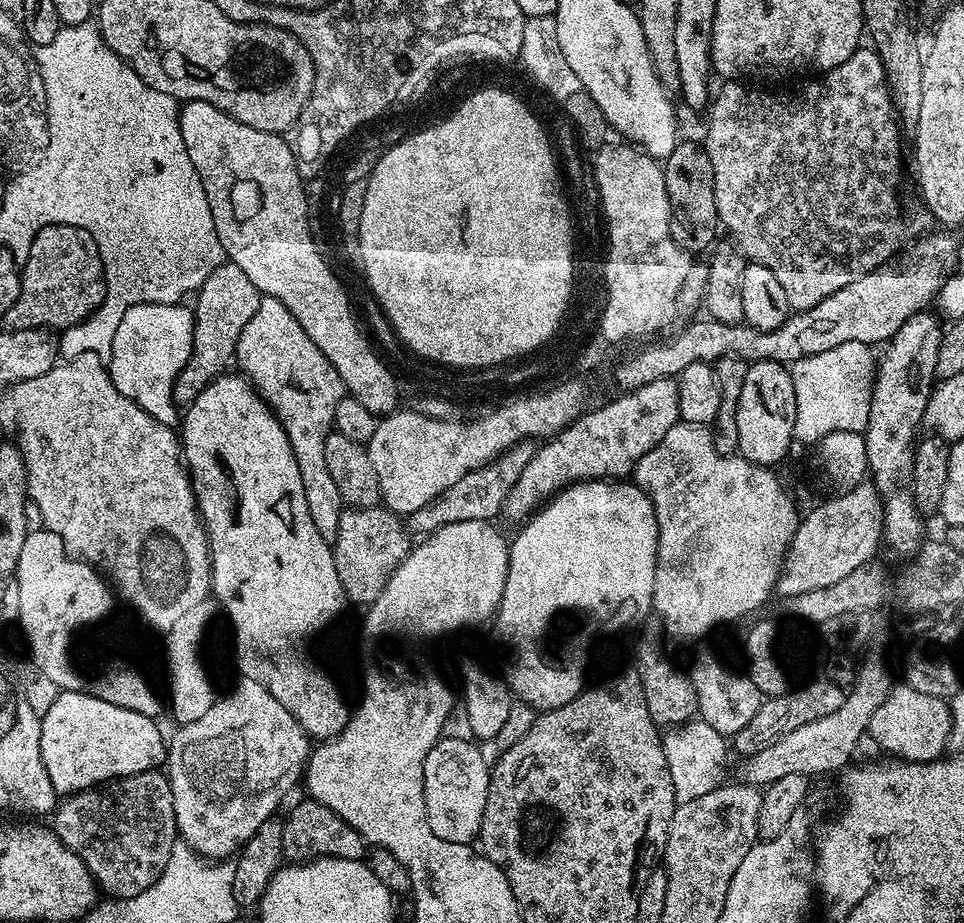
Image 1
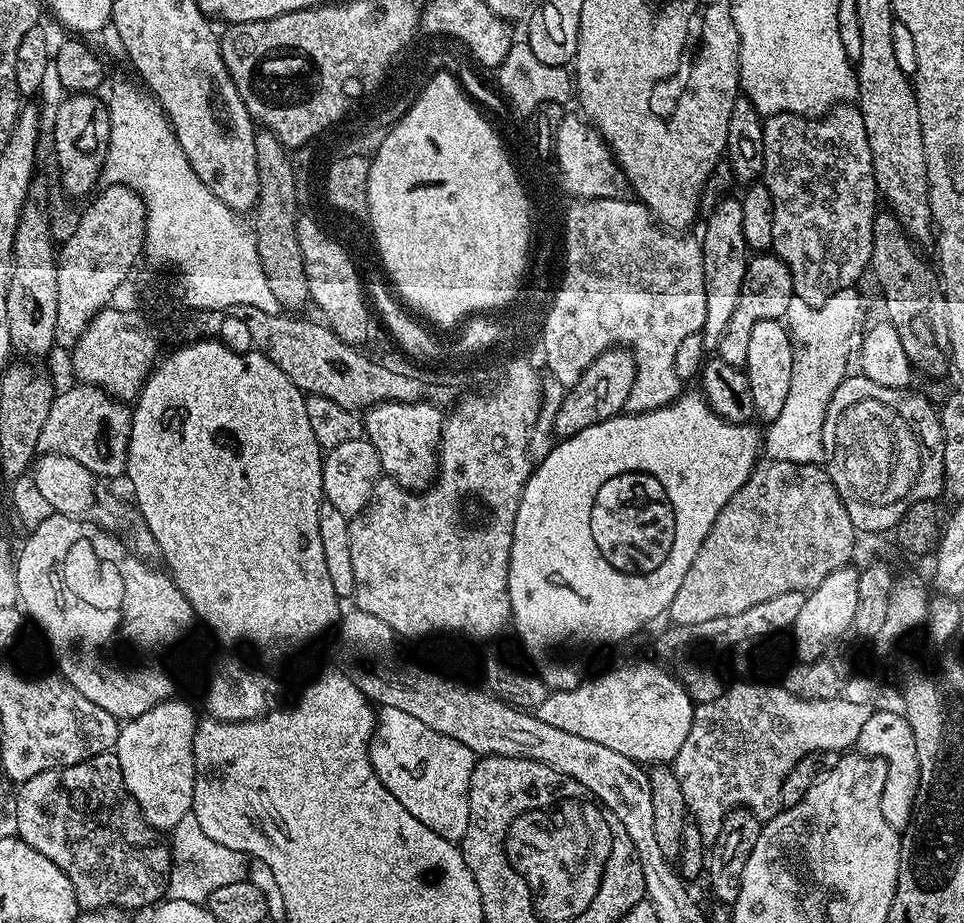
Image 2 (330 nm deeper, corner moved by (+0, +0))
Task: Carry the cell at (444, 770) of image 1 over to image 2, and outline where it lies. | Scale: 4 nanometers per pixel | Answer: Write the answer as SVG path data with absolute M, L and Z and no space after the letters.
M381 707L376 718L376 730L372 733L368 746L368 757L372 763L372 768L382 782L382 786L386 786L386 790L390 790L390 794L394 794L394 798L398 798L398 802L402 802L402 806L406 806L406 810L410 810L410 814L414 814L414 818L418 818L418 822L422 822L422 826L430 826L430 830L434 830L434 834L438 834L447 840L453 842L463 841L466 826L470 822L470 802L468 801L470 774L474 770L478 759L476 753L470 750L470 746L462 746L462 742L454 742L454 738L446 738L446 734L438 734L438 730L430 730L430 726L426 726L426 722L418 722L418 718L413 718L411 714L406 714L406 710Z

